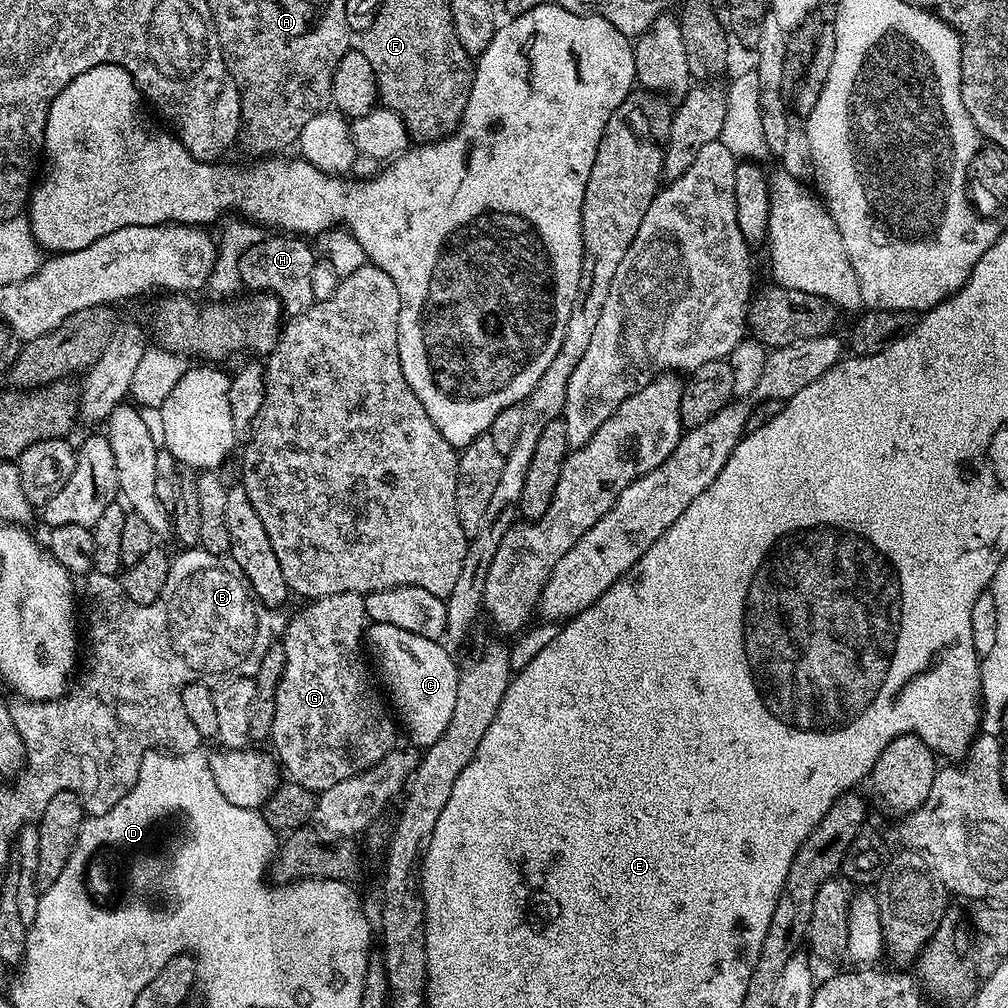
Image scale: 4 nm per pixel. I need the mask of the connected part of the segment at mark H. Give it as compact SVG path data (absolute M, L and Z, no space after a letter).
M268 234L262 242L246 249L240 259L241 285L256 294L276 296L289 317L304 312L314 302L313 279L310 277L318 256L304 240L307 239L296 234Z

